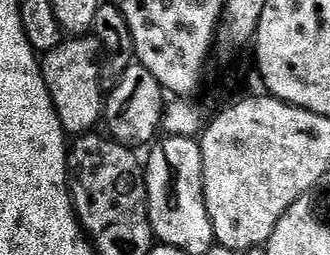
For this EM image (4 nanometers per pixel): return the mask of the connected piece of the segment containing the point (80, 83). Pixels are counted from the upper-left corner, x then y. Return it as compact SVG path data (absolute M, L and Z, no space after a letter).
M93 36L67 37L59 41L56 48L49 50L41 59L41 63L44 84L48 84L48 92L52 96L52 104L56 108L56 116L63 130L70 136L91 133L97 127L94 125L97 122L99 125L104 118L103 71L100 69L98 39Z

